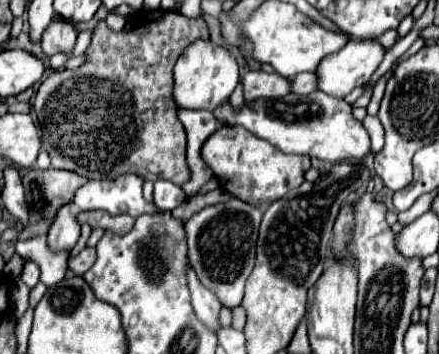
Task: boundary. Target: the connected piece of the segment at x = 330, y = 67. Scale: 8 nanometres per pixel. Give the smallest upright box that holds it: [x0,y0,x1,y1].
[314,39,384,97]

